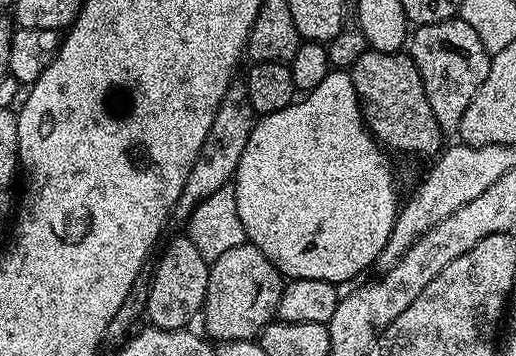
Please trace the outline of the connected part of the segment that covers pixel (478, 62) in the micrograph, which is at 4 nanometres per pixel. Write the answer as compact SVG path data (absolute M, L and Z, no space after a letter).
M460 16L450 18L446 22L418 26L415 31L408 42L408 53L420 72L420 80L424 84L428 104L432 104L432 113L435 114L443 135L457 135L460 120L464 120L464 112L468 112L468 104L472 104L472 96L480 92L480 84L484 84L484 76L488 76L492 55L486 51L484 44L480 44L480 36L476 36L472 24L468 24Z

